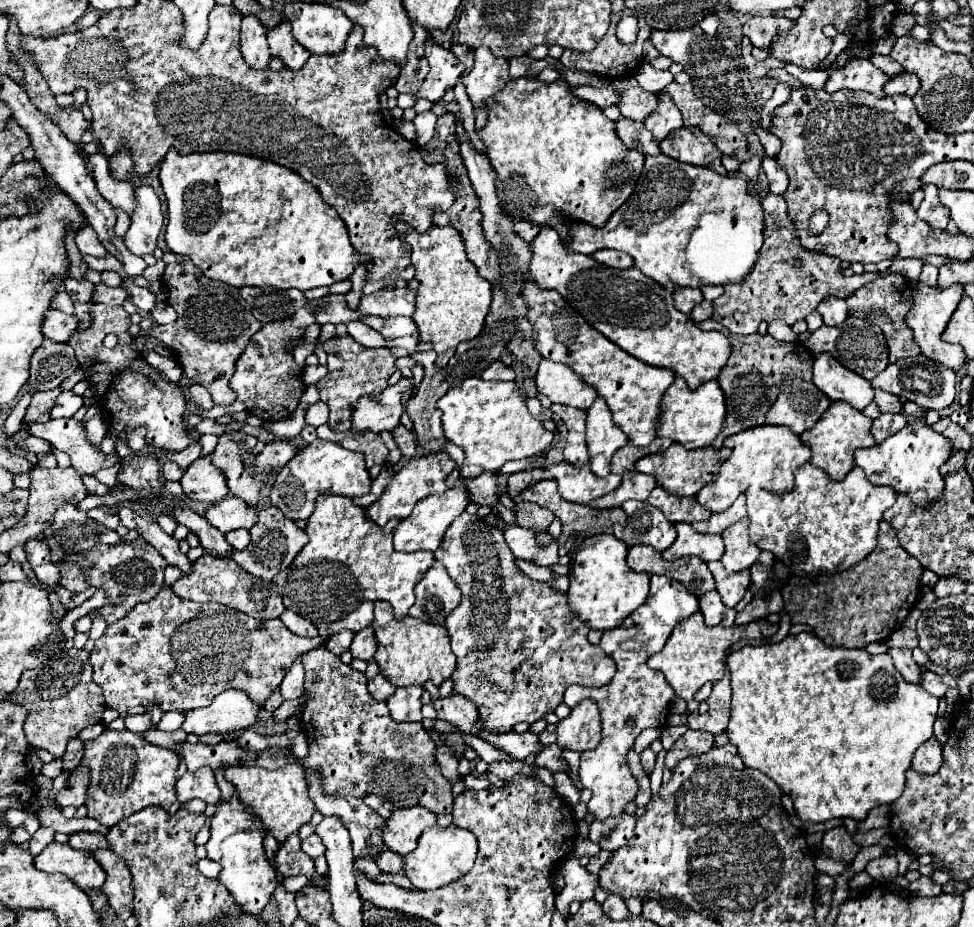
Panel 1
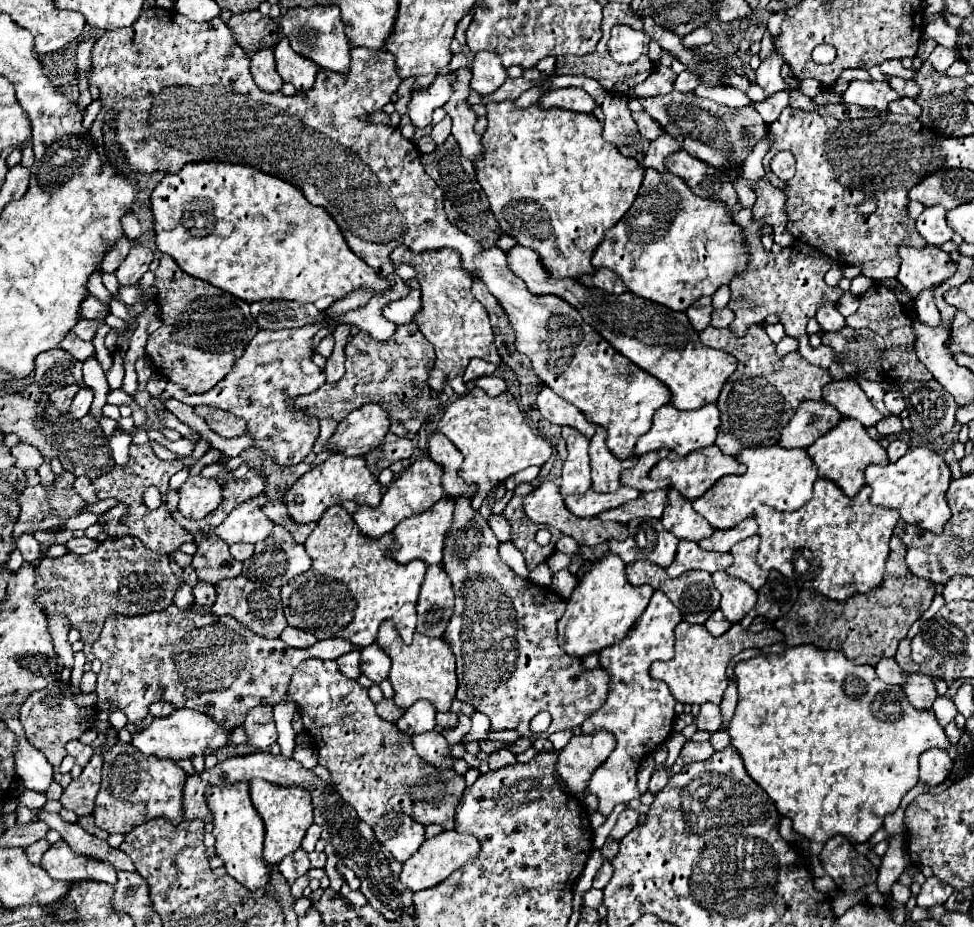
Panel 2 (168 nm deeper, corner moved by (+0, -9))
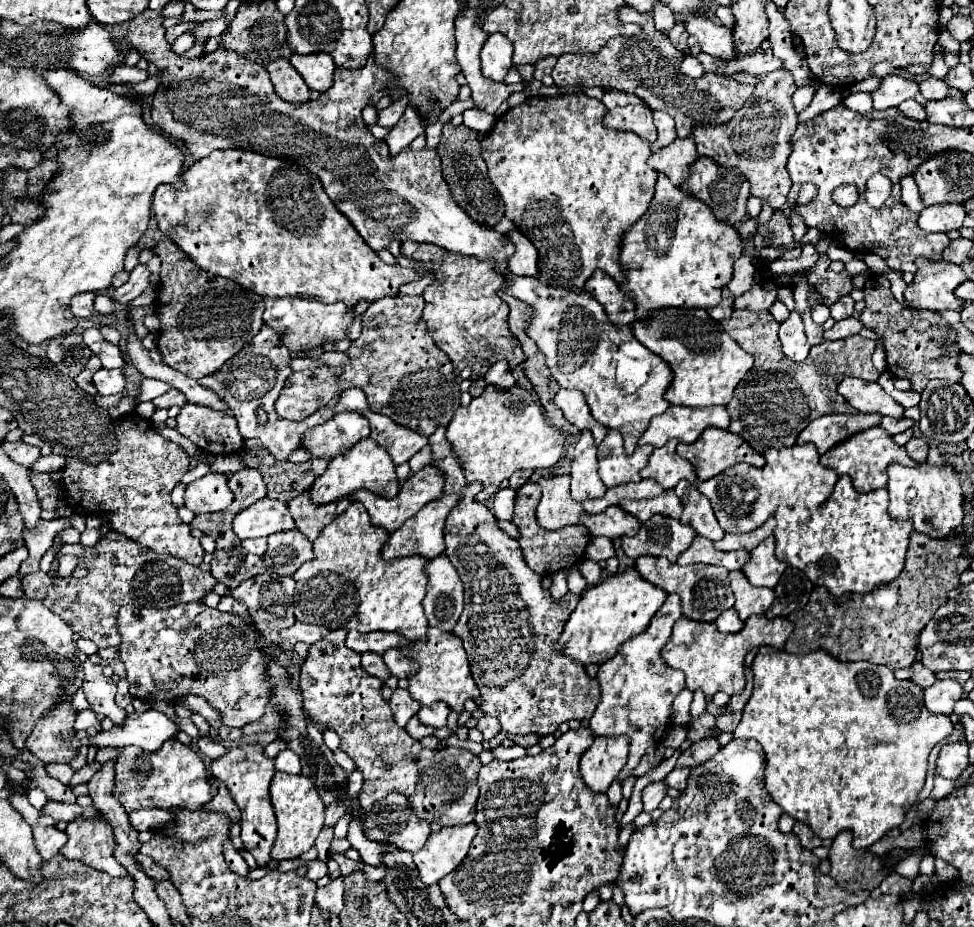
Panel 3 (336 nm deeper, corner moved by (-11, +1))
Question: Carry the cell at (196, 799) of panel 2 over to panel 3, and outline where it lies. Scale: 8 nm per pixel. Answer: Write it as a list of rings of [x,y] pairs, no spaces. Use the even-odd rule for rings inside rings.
[[[219,781],[217,785],[219,785],[219,791],[217,791],[217,795],[205,805],[205,811],[209,811],[209,813],[213,813],[213,811],[215,811],[215,813],[225,813],[225,815],[229,817],[229,821],[239,821],[239,819],[241,819],[241,813],[239,813],[239,809],[237,809],[233,797],[229,795],[225,783]]]

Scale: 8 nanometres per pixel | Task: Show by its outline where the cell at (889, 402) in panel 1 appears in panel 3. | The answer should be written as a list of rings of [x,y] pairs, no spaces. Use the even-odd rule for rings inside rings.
[[[883,417],[881,419],[881,427],[883,429],[887,429],[889,431],[889,435],[897,435],[897,433],[903,433],[903,431],[907,431],[907,429],[911,429],[913,427],[913,419],[891,419],[891,417]]]

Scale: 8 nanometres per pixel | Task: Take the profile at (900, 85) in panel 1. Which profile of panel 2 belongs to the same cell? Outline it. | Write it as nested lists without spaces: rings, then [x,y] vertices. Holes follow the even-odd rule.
[[[900,97],[900,99],[896,99],[894,103],[890,103],[890,111],[892,111],[892,113],[908,113],[908,115],[920,117],[920,105],[918,105],[916,99]]]

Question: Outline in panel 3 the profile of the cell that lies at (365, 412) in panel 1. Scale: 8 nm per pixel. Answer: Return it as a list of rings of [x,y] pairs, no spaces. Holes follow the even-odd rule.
[[[337,413],[333,419],[317,425],[315,429],[307,429],[303,437],[303,449],[311,453],[311,457],[331,461],[337,455],[343,455],[361,439],[369,437],[369,421],[359,413]]]

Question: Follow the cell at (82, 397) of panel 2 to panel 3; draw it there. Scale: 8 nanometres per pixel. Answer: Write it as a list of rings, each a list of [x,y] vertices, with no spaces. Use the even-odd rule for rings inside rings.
[[[99,369],[93,377],[97,393],[101,395],[117,395],[125,391],[125,375],[123,369]]]

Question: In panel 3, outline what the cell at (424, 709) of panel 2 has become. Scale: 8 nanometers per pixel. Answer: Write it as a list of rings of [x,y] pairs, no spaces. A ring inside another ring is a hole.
[[[433,703],[429,707],[421,707],[421,711],[417,713],[417,717],[421,719],[423,725],[435,727],[435,729],[445,727],[447,715],[449,715],[449,707],[445,703]]]

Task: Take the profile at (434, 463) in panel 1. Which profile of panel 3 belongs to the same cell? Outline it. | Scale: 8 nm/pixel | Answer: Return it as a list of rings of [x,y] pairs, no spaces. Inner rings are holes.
[[[427,465],[427,467],[423,467],[419,473],[411,475],[411,477],[401,485],[399,495],[393,497],[393,499],[383,499],[383,497],[377,497],[375,493],[369,493],[369,491],[357,491],[357,493],[349,495],[349,499],[351,499],[351,501],[359,501],[359,503],[365,505],[369,517],[373,519],[373,525],[383,527],[385,531],[393,533],[393,531],[397,531],[411,515],[415,515],[425,503],[435,501],[437,497],[441,497],[441,495],[443,495],[443,483],[445,483],[445,477],[441,475],[441,471],[439,471],[437,467],[433,467],[433,465]]]

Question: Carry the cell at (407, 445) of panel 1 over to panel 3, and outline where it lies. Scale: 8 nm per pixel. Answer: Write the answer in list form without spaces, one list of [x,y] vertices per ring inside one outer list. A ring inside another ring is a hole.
[[[367,411],[365,417],[371,423],[371,439],[387,449],[395,465],[409,461],[421,447],[427,445],[427,437],[393,423],[385,415]]]

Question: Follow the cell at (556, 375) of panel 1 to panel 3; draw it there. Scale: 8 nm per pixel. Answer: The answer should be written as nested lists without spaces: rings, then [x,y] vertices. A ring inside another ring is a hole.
[[[561,389],[557,395],[555,395],[555,403],[561,407],[565,419],[575,425],[579,431],[583,429],[589,429],[595,437],[595,445],[599,445],[605,435],[607,435],[607,429],[597,425],[597,421],[593,421],[591,413],[589,413],[589,407],[585,403],[585,397],[581,391],[567,391],[567,389]]]

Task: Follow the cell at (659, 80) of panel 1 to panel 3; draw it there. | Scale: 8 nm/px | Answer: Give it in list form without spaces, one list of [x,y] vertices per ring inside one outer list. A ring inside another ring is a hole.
[[[701,52],[697,55],[697,59],[701,61],[701,65],[705,67],[707,73],[721,73],[725,77],[731,77],[733,73],[745,72],[751,73],[751,75],[767,75],[775,69],[783,69],[783,61],[777,59],[775,55],[747,55],[729,61],[729,63],[721,63],[707,55],[707,53]]]

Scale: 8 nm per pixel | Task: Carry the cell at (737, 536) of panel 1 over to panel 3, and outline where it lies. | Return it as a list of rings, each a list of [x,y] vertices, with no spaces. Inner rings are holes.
[[[769,537],[751,551],[749,563],[743,567],[745,577],[753,587],[775,587],[785,571],[785,563],[775,557],[775,539]]]

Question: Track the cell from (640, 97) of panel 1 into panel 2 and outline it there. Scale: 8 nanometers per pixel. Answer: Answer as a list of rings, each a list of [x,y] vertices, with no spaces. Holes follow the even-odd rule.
[[[646,111],[634,113],[634,121],[636,121],[640,133],[642,133],[646,139],[656,139],[658,135],[662,135],[660,125],[654,123],[654,119],[650,119],[650,115],[646,115]]]

